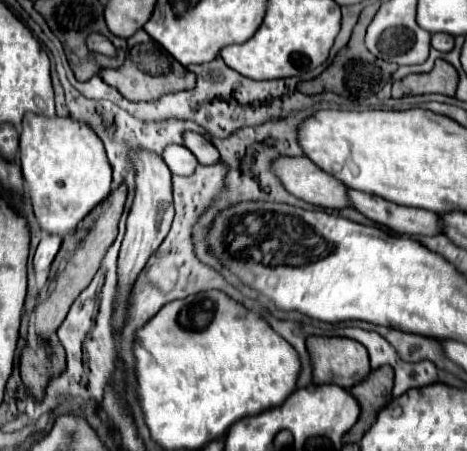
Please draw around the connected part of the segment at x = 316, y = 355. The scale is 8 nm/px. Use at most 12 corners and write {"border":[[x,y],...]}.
{"border":[[308,337],[314,383],[350,389],[370,373],[348,337]]}

